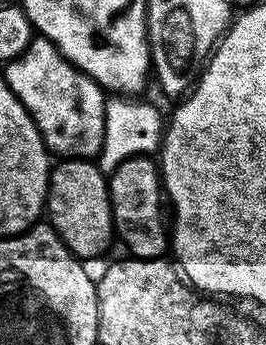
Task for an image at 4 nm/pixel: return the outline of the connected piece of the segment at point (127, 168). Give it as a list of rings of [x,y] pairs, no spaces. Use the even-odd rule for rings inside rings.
[[[139,154],[130,160],[122,160],[118,168],[111,171],[108,178],[108,197],[112,200],[112,216],[116,223],[115,233],[124,241],[124,246],[133,258],[163,258],[170,246],[170,234],[160,222],[160,198],[162,202],[162,183],[160,180],[160,167],[155,157]]]

